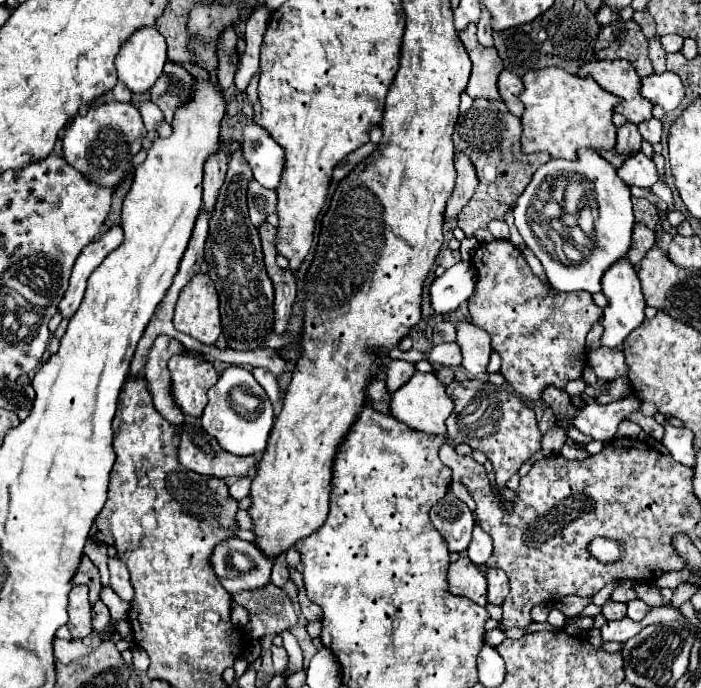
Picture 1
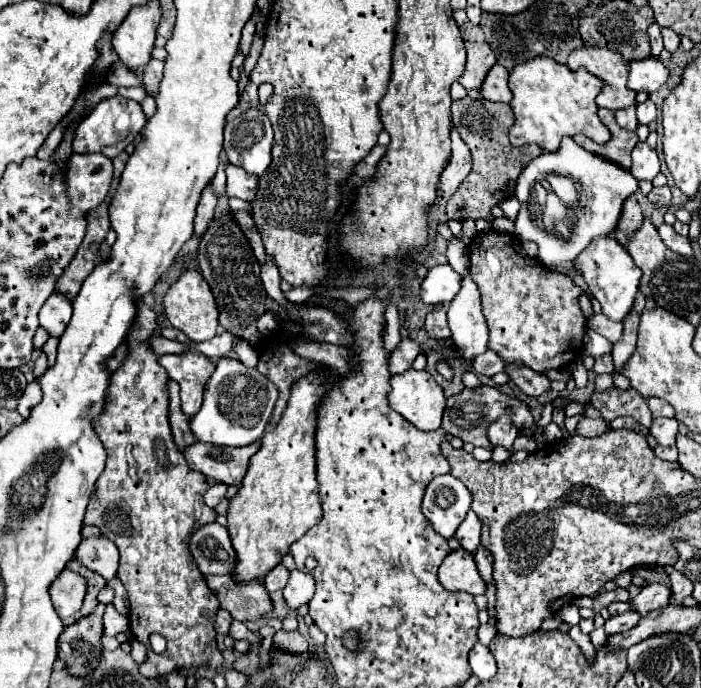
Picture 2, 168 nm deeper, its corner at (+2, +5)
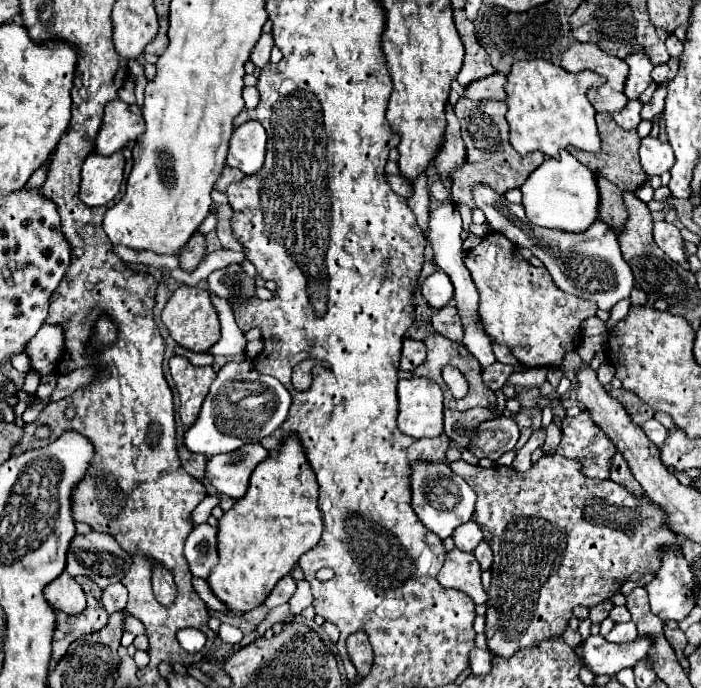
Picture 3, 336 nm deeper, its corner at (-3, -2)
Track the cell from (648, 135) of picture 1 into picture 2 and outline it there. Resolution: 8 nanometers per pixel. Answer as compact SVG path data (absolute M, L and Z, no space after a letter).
M650 98L644 104L638 104L636 110L638 110L638 122L640 124L650 124L652 120L656 120L656 106Z

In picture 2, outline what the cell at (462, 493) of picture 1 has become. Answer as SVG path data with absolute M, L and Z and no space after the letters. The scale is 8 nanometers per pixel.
M470 510L464 518L464 522L460 524L460 528L456 530L456 538L464 550L474 552L480 546L480 528L482 528L482 524L480 524L478 516Z

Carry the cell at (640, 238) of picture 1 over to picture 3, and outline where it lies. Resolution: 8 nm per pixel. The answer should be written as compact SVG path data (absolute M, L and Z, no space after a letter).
M597 175L597 183L601 187L601 221L607 223L617 233L621 233L629 217L623 201L623 191L615 183L609 183L605 177L599 175Z

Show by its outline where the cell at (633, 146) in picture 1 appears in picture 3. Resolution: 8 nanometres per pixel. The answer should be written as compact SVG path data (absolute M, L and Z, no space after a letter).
M639 99L629 101L625 109L621 109L621 111L617 111L617 113L613 113L613 119L615 119L615 121L617 121L617 125L619 125L619 127L623 127L623 129L637 129L637 125L641 123L641 117L639 117L641 107L643 107L643 103L641 103Z

